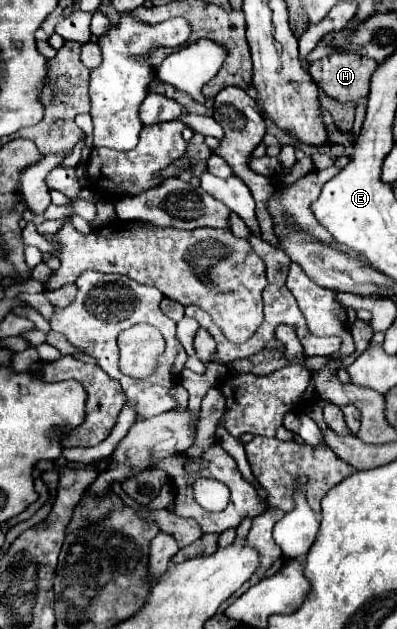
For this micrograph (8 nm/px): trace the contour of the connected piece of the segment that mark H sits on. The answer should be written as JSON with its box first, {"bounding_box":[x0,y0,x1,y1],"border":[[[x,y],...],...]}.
{"bounding_box":[310,52,372,102],"border":[[[340,52],[312,62],[310,76],[330,98],[362,102],[368,98],[372,70],[368,70],[368,58]]]}

